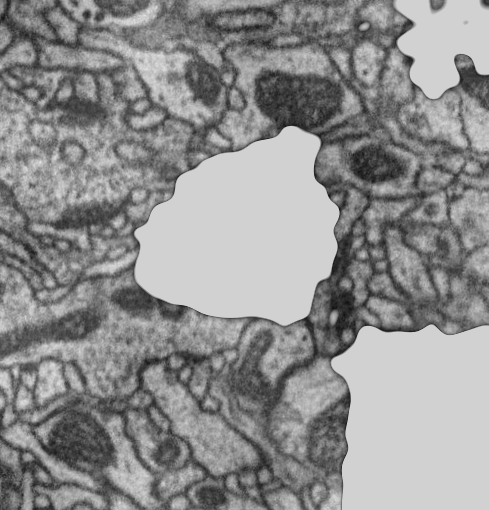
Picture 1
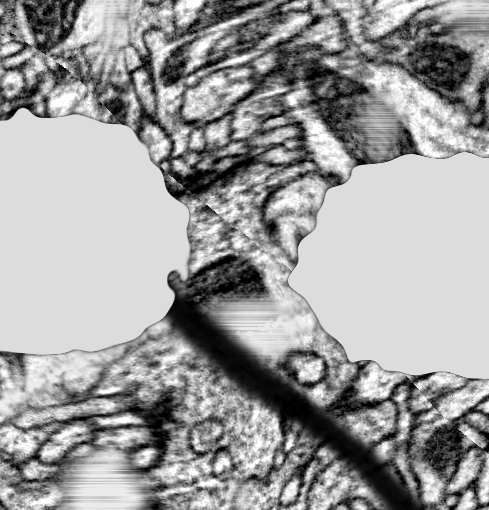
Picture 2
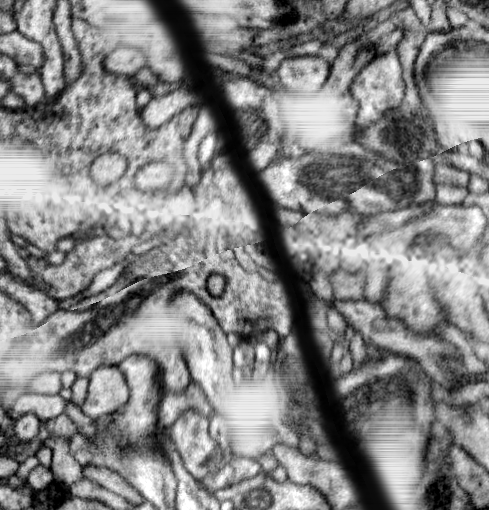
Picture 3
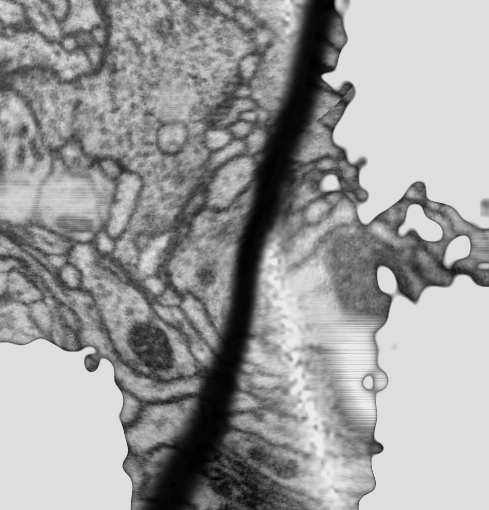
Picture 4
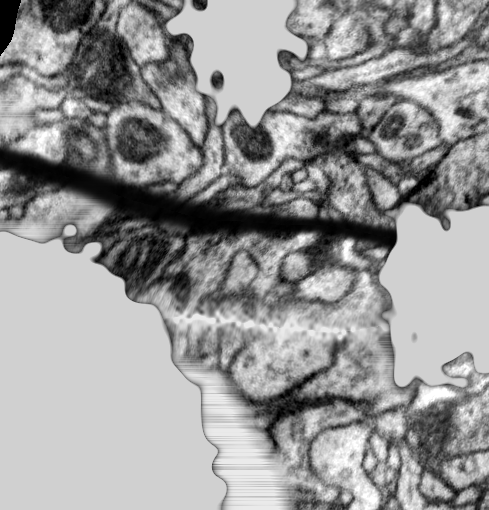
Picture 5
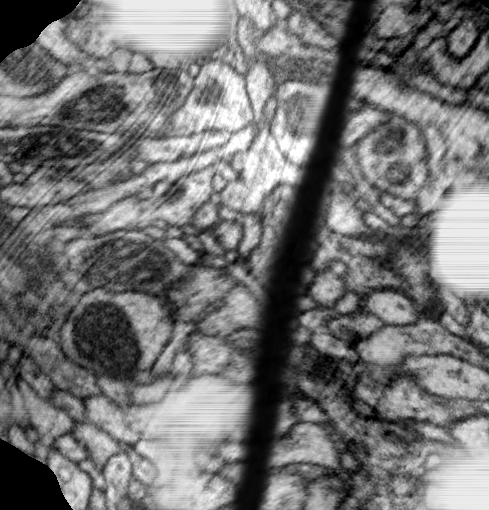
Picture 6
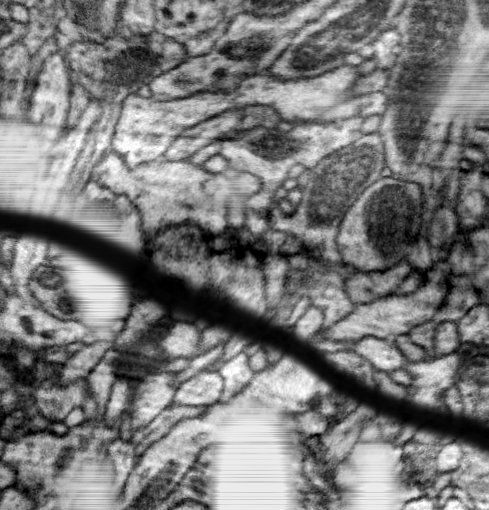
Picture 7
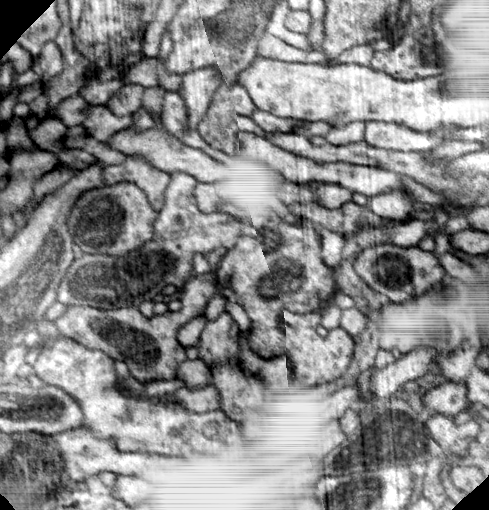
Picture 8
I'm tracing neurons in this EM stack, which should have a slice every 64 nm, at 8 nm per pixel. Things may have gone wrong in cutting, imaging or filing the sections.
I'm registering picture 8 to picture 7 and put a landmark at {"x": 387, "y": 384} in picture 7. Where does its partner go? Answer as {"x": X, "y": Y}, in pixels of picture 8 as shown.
{"x": 195, "y": 95}

